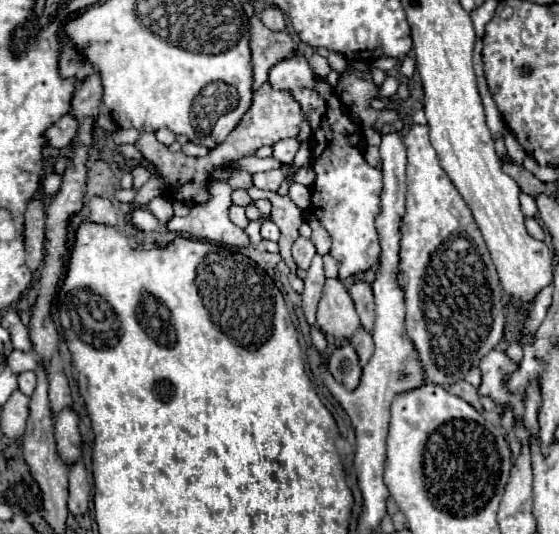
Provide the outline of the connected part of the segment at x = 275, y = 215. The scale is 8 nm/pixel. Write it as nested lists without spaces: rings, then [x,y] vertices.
[[[255,186],[247,189],[247,193],[251,200],[256,198],[268,198],[272,202],[272,222],[278,224],[280,228],[280,240],[278,240],[278,246],[280,246],[280,256],[282,260],[288,264],[291,273],[296,275],[297,266],[292,260],[292,244],[296,242],[296,238],[300,236],[298,234],[298,228],[304,224],[304,216],[302,216],[302,210],[290,200],[290,196],[278,196],[276,192],[261,190]]]

